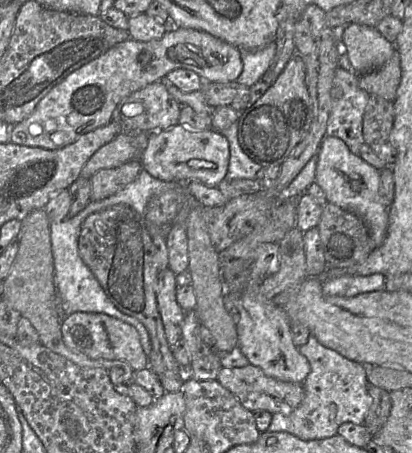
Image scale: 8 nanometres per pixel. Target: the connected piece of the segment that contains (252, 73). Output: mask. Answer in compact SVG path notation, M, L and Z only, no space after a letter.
M275 41L257 50L241 50L243 69L236 82L247 87L253 86L268 69L275 54Z

